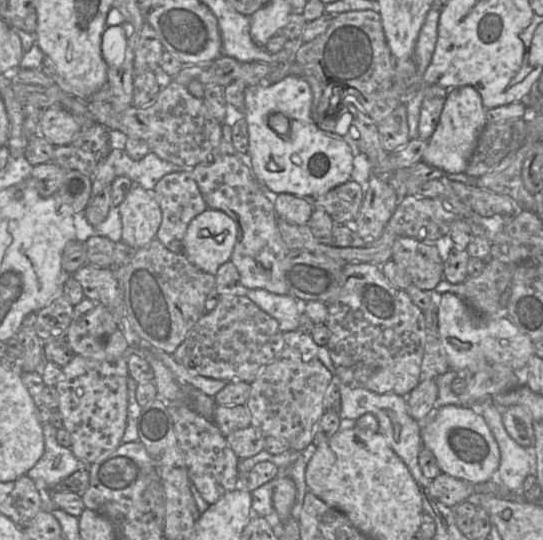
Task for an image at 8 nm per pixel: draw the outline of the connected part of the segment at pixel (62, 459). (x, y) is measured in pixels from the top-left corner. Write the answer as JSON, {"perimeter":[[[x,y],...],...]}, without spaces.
{"perimeter":[[[43,423],[44,453],[39,461],[26,474],[38,490],[54,487],[76,471],[88,469],[91,463],[78,459],[70,448],[61,446],[56,439],[56,428]]]}

